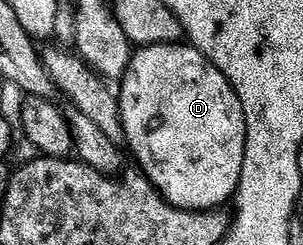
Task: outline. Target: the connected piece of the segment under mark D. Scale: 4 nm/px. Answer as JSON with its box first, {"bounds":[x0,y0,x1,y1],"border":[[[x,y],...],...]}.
{"bounds":[118,42,248,211],"border":[[[183,42],[159,43],[153,47],[139,48],[133,54],[132,63],[119,84],[118,98],[127,150],[130,152],[130,155],[130,150],[132,150],[132,155],[136,158],[137,165],[140,166],[137,168],[150,180],[153,187],[163,195],[168,203],[173,203],[174,206],[181,207],[187,211],[211,211],[223,208],[225,206],[224,202],[227,199],[229,202],[235,196],[236,190],[240,188],[242,165],[246,157],[246,137],[248,136],[246,133],[246,117],[242,113],[242,101],[238,101],[238,93],[234,93],[230,81],[226,81],[224,74],[198,48],[185,45]]]}

